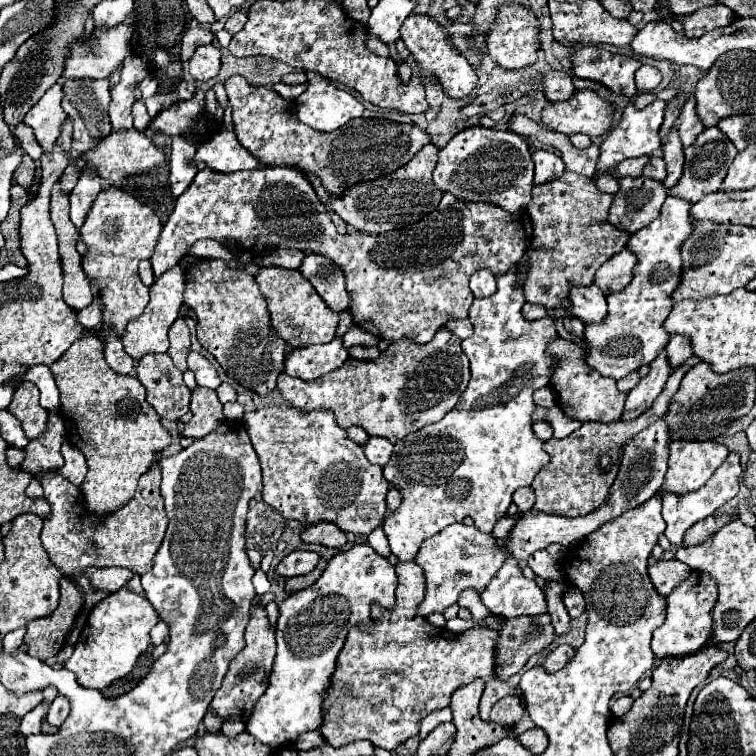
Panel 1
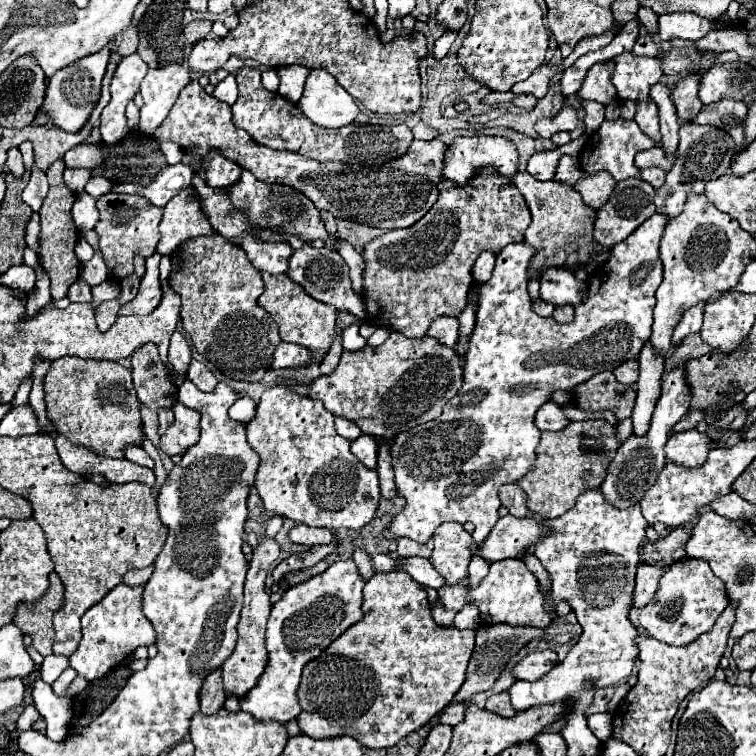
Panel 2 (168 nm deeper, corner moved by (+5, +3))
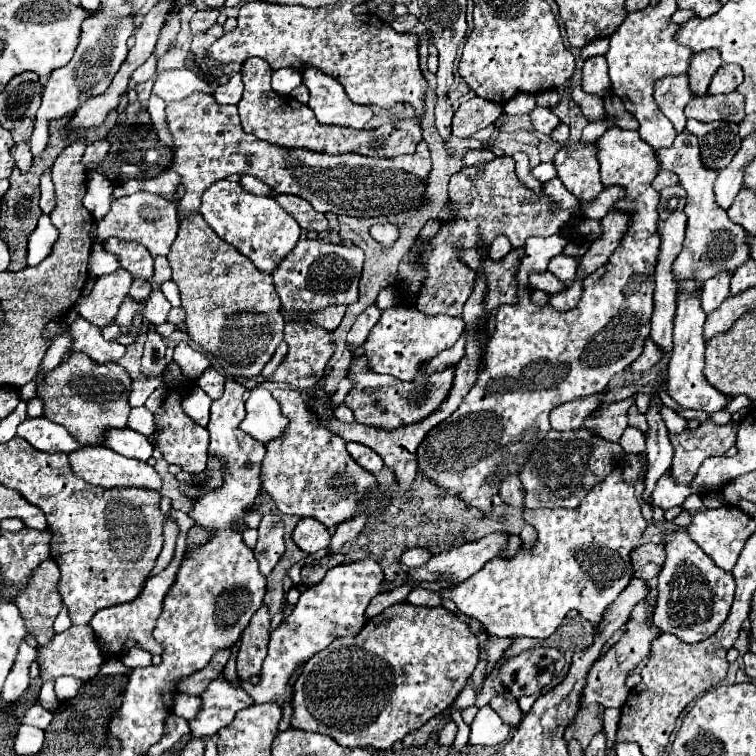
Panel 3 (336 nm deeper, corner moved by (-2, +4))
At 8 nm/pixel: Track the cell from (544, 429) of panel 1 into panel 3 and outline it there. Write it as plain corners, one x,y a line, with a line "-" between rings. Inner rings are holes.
589,395
583,399
575,399
569,403
563,403
559,407
555,407
549,415
551,419
551,427
555,431
575,431
583,427
583,421
599,407
599,399
601,395

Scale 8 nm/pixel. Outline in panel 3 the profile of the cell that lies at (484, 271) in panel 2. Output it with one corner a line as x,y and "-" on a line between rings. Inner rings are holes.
499,237
499,239
495,239
495,243
491,243
491,247
489,247
489,257
491,257
493,261
499,261
499,259
503,259
509,251
511,251
509,239
507,239
507,237

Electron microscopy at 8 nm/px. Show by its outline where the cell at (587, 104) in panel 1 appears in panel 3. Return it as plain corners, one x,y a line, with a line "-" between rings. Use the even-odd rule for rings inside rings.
537,107
531,111
531,123
533,127
543,133
543,135
551,135
551,131
559,125
559,117
553,115
549,109
545,107

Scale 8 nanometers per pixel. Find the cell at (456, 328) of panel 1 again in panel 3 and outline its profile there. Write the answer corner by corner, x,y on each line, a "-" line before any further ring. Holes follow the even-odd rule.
395,305
383,311
383,317
369,331
367,341
359,349
355,349
353,355
365,355
369,359
369,367
375,367
375,373
389,373
399,379
413,379
417,367
431,361
439,351
453,347
463,329
465,323
459,317
427,317
417,309

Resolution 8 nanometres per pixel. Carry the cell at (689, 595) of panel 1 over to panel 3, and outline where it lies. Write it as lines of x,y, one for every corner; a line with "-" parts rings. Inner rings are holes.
685,531
669,533
663,543
667,559
659,573
653,623
661,633
671,633
685,643
699,643
711,637
727,619
735,593
733,575
719,569

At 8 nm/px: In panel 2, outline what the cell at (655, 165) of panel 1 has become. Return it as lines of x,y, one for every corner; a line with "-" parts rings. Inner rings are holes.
646,168
646,170
642,170
642,178
648,184
652,184
654,188
660,188
664,184
664,176
666,176
666,172
660,170
660,168

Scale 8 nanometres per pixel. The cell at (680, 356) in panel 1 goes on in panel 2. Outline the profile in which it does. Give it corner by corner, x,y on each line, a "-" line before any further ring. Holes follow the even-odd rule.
704,304
692,306
688,312
684,312
682,320
678,322
678,326
676,326
676,330
674,330
674,336
672,336
672,342
674,342
674,344
680,344
680,342
684,340
684,336
700,332
702,320
704,320

